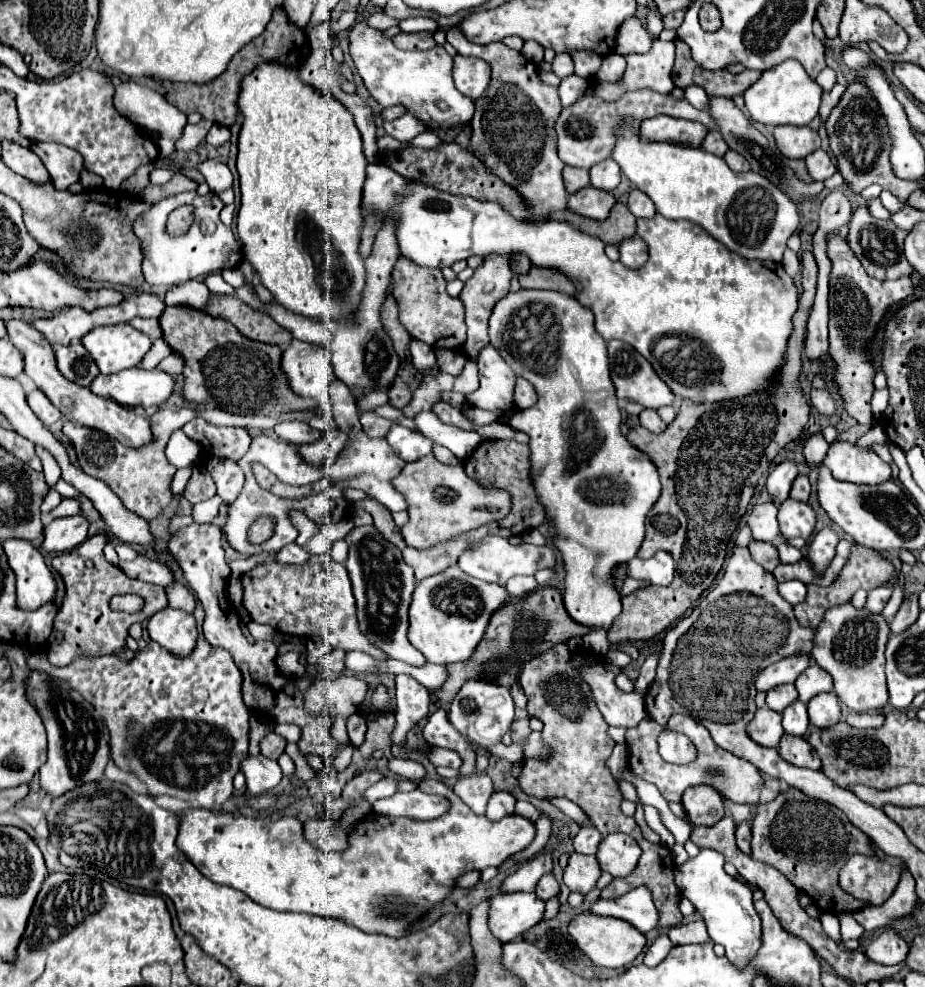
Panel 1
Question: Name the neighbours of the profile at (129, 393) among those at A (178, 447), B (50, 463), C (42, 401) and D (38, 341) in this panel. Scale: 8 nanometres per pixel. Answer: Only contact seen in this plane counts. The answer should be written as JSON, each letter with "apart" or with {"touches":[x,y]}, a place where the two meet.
{"A":"apart","B":"apart","C":"apart","D":{"touches":[108,398]}}

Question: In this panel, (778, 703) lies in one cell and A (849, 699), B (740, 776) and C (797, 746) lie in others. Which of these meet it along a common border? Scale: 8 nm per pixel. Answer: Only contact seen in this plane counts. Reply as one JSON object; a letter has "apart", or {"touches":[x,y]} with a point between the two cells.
{"A":"apart","B":"apart","C":"apart"}

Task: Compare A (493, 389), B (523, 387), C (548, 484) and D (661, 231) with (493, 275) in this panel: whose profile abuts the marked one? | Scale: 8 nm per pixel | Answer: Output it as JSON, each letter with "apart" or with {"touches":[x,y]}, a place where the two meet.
{"A":{"touches":[480,352]},"B":"apart","C":{"touches":[490,314]},"D":{"touches":[496,254]}}

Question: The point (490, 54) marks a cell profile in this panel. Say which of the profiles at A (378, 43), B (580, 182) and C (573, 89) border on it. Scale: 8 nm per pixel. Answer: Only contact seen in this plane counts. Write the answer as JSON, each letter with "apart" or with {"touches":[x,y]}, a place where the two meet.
{"A":{"touches":[473,113]},"B":{"touches":[563,181]},"C":{"touches":[559,98]}}

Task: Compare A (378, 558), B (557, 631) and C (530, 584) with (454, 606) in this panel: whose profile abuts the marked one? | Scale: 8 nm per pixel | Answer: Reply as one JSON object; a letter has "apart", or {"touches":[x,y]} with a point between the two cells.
{"A":{"touches":[408,624]},"B":{"touches":[481,637]},"C":{"touches":[507,592]}}

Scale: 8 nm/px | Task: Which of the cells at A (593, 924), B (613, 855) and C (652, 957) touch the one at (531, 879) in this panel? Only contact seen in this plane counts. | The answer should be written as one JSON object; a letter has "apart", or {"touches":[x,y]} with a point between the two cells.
{"A":"apart","B":"apart","C":"apart"}

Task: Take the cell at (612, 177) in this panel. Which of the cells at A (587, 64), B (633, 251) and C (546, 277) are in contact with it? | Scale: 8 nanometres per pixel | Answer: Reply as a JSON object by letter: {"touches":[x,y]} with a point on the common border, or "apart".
{"A":"apart","B":"apart","C":"apart"}

